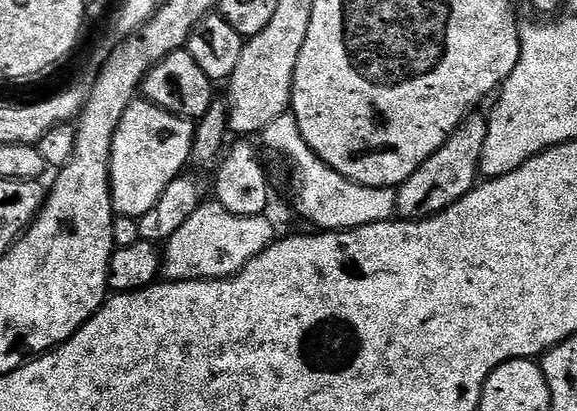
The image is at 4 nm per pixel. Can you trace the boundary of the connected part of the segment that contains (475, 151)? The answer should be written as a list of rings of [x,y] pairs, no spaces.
[[[472,112],[463,119],[463,123],[455,129],[397,188],[397,204],[395,205],[398,217],[403,220],[418,220],[421,218],[431,218],[435,214],[440,214],[445,208],[457,204],[461,196],[465,196],[480,181],[479,165],[481,164],[481,152],[485,152],[485,136],[487,135],[487,118],[479,115],[479,112]]]

